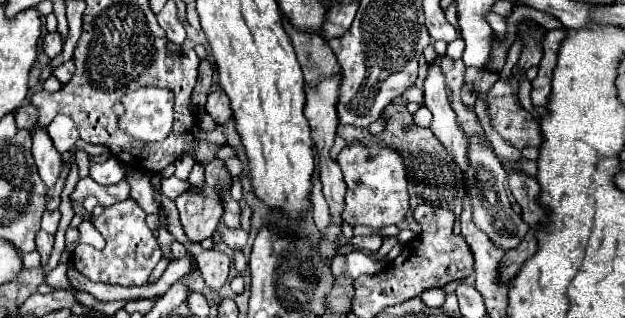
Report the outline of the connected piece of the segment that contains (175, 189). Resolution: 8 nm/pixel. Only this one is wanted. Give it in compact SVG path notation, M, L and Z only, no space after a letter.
M175 175L169 179L161 179L161 191L165 197L179 197L189 187L191 187L189 183L181 183L181 179L177 179Z

